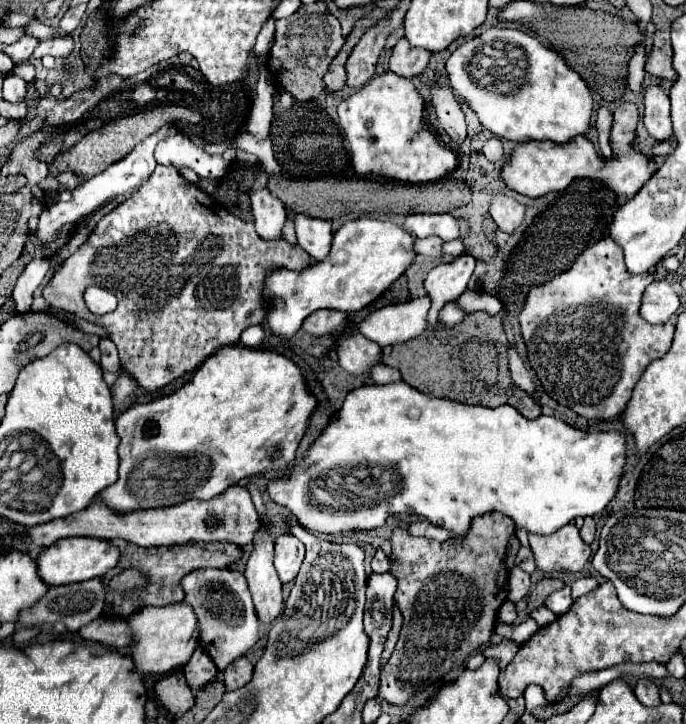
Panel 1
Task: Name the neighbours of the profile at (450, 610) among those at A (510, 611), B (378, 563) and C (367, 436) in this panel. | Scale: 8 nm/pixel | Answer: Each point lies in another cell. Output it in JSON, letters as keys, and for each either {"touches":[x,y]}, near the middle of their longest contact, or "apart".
{"A":{"touches":[498,610]},"B":{"touches":[389,561]},"C":{"touches":[484,513]}}

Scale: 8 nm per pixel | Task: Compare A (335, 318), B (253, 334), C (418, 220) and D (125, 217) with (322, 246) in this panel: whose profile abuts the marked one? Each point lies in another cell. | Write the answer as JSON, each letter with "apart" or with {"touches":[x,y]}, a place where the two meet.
{"A":"apart","B":"apart","C":"apart","D":{"touches":[304,250]}}

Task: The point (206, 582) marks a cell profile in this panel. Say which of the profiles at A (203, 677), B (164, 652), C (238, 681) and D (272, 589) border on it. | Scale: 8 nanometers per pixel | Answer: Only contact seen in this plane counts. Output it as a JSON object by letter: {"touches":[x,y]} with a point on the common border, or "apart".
{"A":{"touches":[210,656]},"B":{"touches":[196,618]},"C":{"touches":[234,661]},"D":{"touches":[251,597]}}

